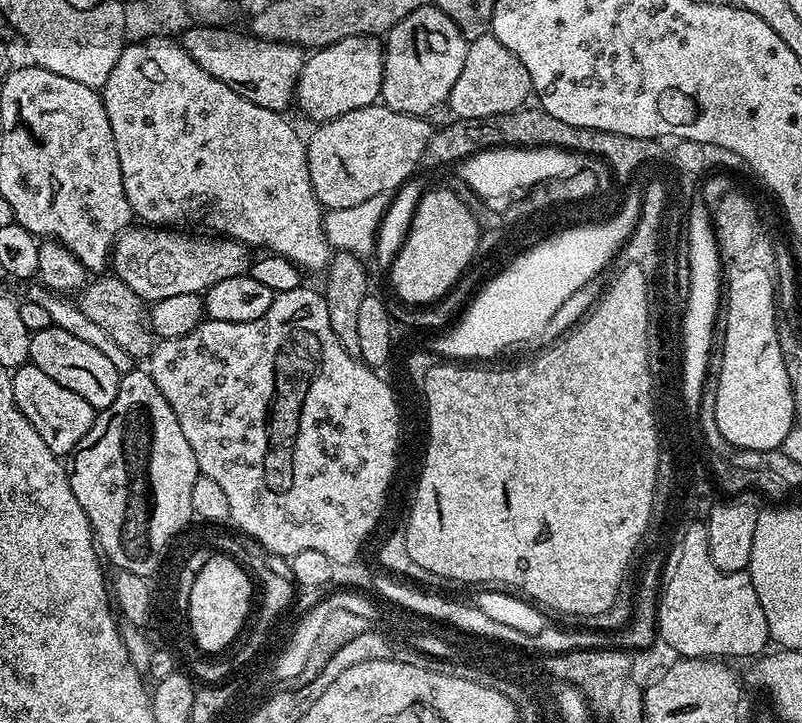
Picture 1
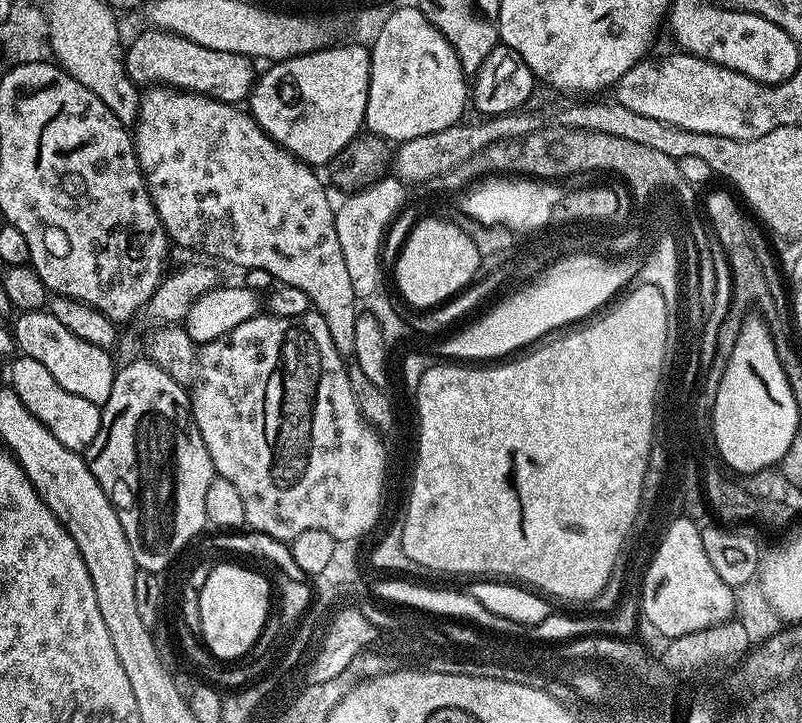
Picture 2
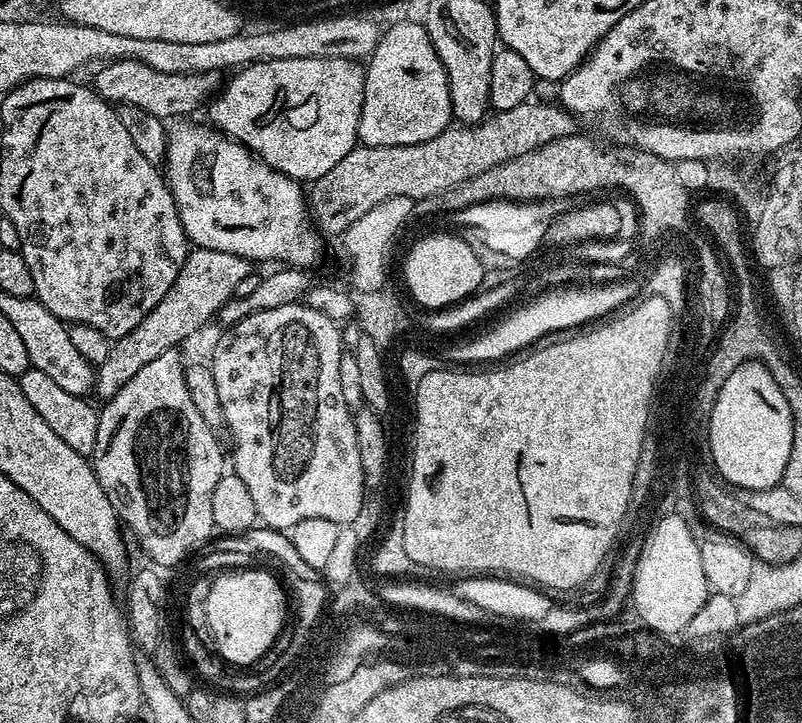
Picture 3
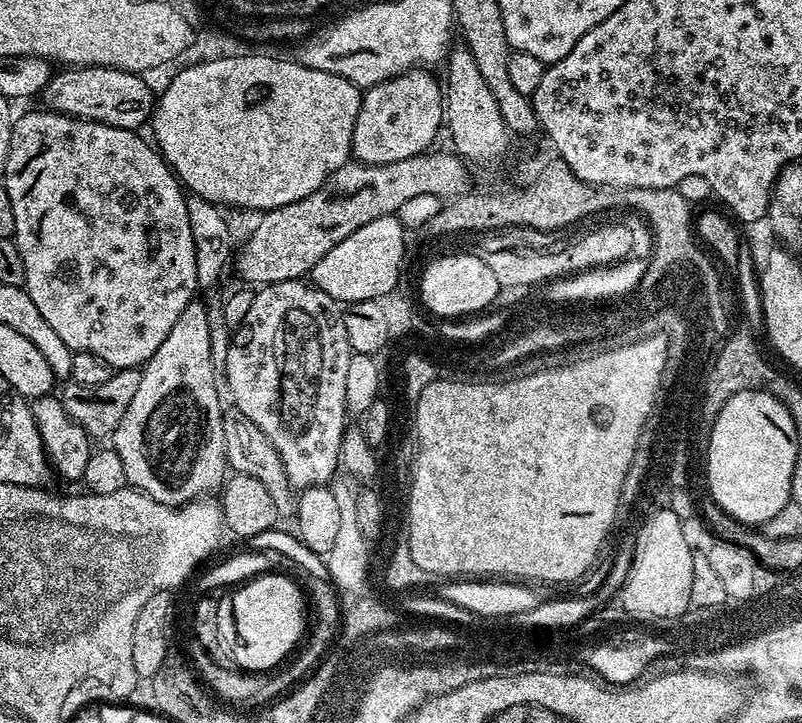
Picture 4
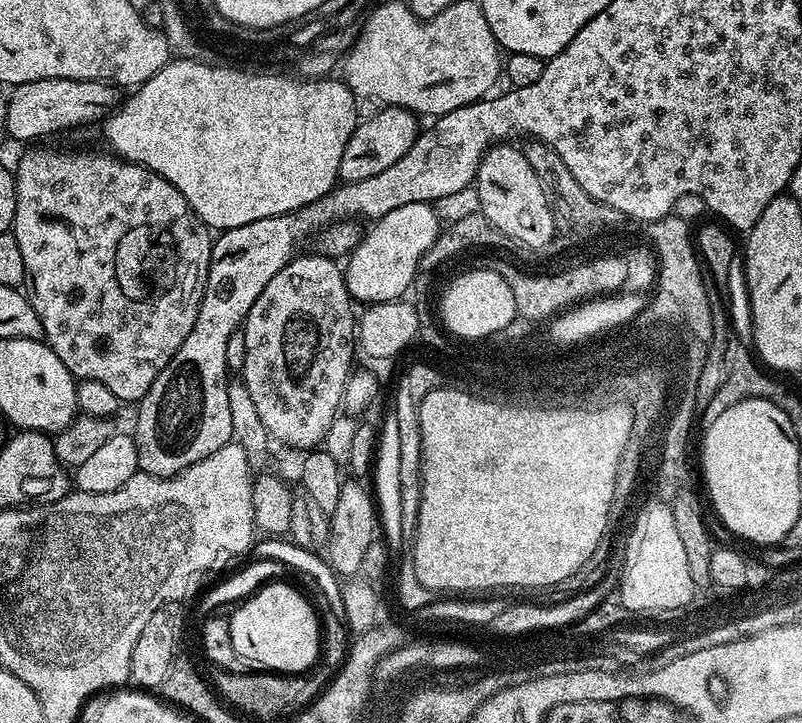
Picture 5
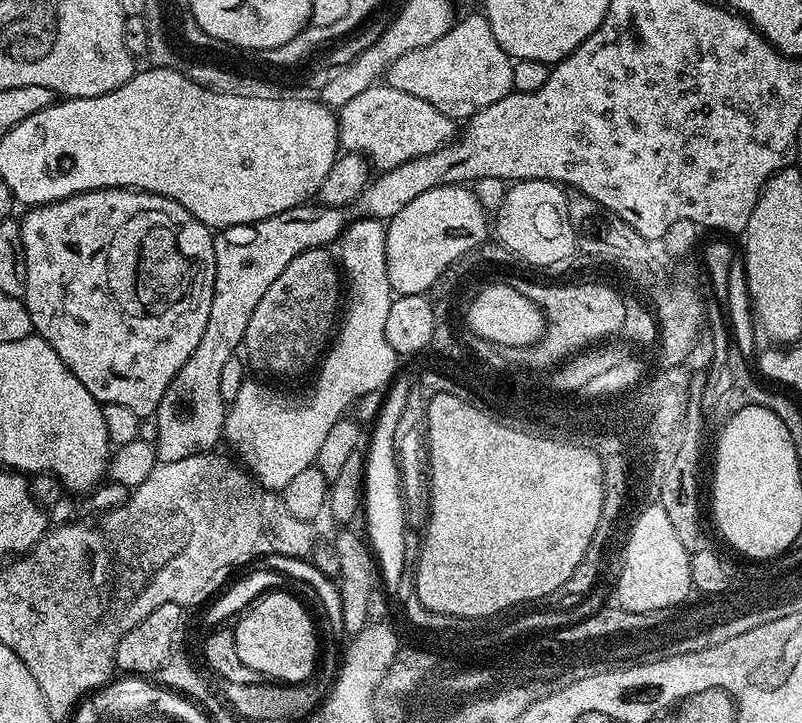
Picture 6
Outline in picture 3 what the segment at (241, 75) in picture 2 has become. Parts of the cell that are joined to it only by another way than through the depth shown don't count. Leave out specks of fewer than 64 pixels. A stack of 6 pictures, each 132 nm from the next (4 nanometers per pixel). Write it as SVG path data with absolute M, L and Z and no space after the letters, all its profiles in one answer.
M114 60L103 65L96 76L94 87L101 98L113 106L129 104L161 118L184 116L192 112L200 103L211 101L222 87L219 72L199 72L198 74L162 74L162 70L150 70L137 60Z

